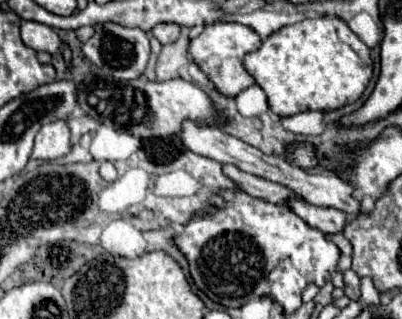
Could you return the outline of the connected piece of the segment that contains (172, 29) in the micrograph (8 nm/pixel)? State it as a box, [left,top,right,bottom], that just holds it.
[152,24,180,44]

